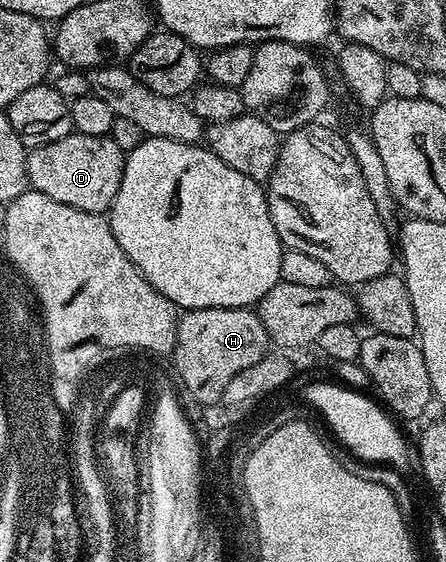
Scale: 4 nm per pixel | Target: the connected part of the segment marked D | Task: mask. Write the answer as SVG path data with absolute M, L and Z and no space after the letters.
M75 132L62 140L54 140L54 144L46 144L28 150L28 181L31 189L50 196L50 200L58 200L62 204L70 204L70 208L78 208L82 212L104 214L111 211L112 202L118 196L118 188L122 184L122 172L126 152L114 144L112 137L86 136Z

